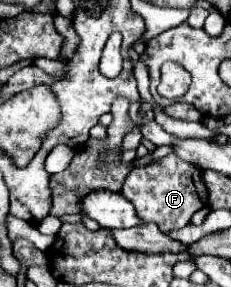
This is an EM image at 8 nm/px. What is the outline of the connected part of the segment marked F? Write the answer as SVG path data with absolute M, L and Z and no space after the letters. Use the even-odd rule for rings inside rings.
M175 153L159 161L151 161L145 167L133 169L121 187L121 195L135 205L137 217L143 223L155 223L163 233L185 227L191 221L191 215L207 205L207 191L201 181L201 169L185 163Z

